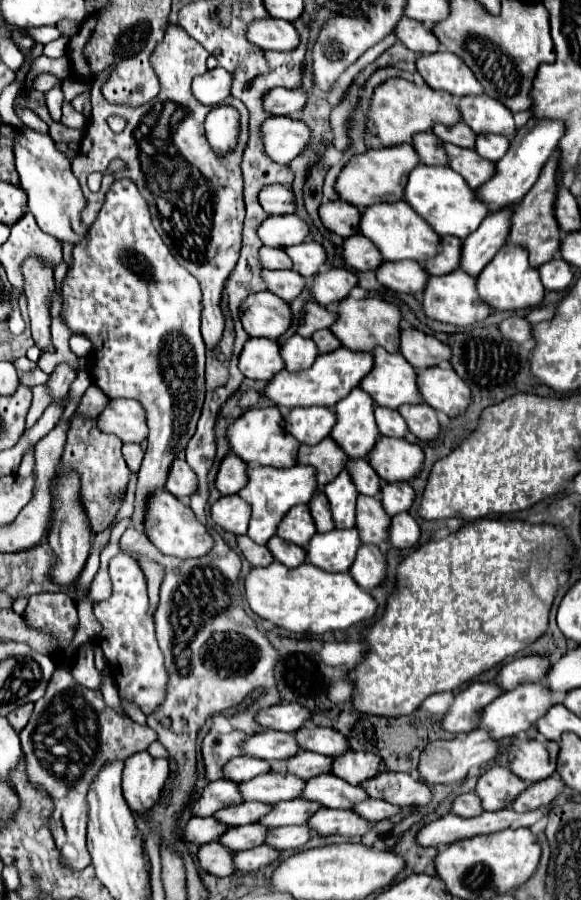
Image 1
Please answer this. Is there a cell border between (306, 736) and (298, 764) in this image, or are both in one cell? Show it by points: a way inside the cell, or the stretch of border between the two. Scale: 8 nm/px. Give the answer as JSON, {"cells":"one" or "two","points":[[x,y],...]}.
{"cells":"two","points":[[300,750],[314,751],[315,753],[320,753],[321,755],[328,755],[333,758]]}

